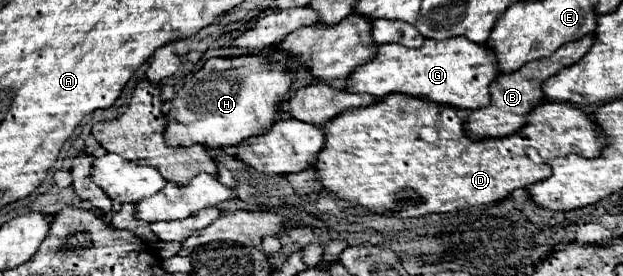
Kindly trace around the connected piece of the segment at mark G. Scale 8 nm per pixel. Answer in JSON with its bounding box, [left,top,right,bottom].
[347,37,497,109]

